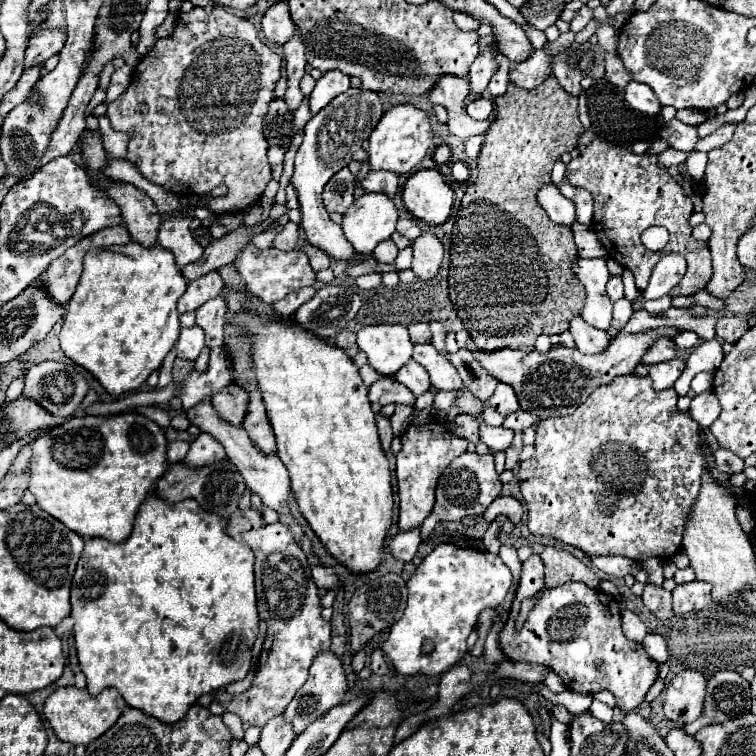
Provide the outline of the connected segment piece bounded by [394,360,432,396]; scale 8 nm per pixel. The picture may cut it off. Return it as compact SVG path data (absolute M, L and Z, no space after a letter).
M410 360L394 378L396 378L400 384L404 384L406 388L410 388L410 392L412 392L414 396L422 396L424 392L428 392L428 390L432 388L428 372L426 372L420 364L416 364L414 360Z

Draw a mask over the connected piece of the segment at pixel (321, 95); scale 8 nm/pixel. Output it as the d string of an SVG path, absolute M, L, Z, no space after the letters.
M330 70L326 72L314 86L308 104L310 104L310 112L318 114L324 106L328 106L338 94L346 92L350 88L350 78L344 72L338 70Z

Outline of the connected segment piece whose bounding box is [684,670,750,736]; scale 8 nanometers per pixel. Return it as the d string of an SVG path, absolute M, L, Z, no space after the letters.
M732 670L714 672L708 678L704 710L696 722L684 726L684 732L692 736L702 726L726 722L748 712L748 682Z

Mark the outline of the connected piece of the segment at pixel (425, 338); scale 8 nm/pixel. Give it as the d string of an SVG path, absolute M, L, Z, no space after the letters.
M414 322L408 326L408 330L410 330L410 342L412 344L430 344L432 342L432 334L430 334L428 324Z

